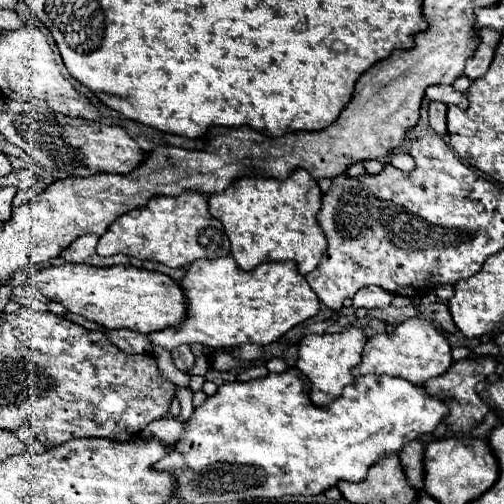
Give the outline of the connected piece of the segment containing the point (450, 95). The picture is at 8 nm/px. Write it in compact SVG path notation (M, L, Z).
M441 84L429 86L425 94L427 94L429 100L439 100L443 104L455 104L459 108L467 108L465 94L463 92L457 92L453 86L441 86Z

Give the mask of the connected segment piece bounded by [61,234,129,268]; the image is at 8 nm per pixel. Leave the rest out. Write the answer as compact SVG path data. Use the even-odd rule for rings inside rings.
M85 234L85 236L77 238L67 250L63 250L61 256L63 256L67 262L79 262L79 264L101 266L101 268L117 266L117 264L129 264L129 258L123 256L123 254L115 254L115 256L109 256L109 258L97 256L97 252L95 252L97 240L99 240L97 234Z

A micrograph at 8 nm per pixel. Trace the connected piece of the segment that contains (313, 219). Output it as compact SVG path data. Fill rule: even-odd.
M295 170L285 180L243 176L225 192L209 196L209 212L223 222L231 240L231 256L241 270L249 272L263 262L291 260L305 276L325 254L325 234L317 222L321 196L317 182L305 170Z

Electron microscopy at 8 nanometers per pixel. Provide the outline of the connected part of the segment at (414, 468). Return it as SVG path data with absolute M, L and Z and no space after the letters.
M413 440L411 444L407 444L399 458L401 458L401 464L403 464L403 470L407 474L407 480L413 488L417 490L423 490L425 486L425 474L423 474L423 454L425 454L425 444L421 444L423 440Z

